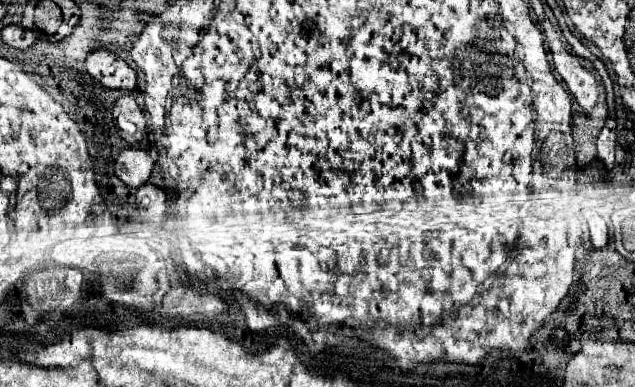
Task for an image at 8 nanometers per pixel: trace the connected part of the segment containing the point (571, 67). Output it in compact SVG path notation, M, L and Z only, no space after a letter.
M553 43L551 53L553 53L553 65L555 65L557 73L561 75L563 83L567 85L567 89L571 91L571 95L575 97L575 101L581 105L581 109L591 111L593 105L597 103L597 95L599 95L593 73L587 71L581 65L579 57L569 53L563 47L563 43Z

